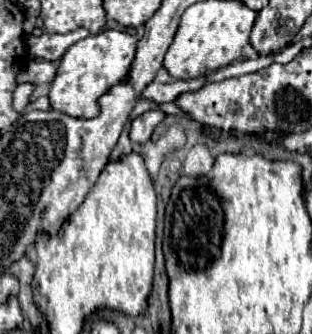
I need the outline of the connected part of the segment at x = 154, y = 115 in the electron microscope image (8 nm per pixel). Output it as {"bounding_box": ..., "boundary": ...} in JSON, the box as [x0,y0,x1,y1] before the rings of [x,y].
{"bounding_box":[129,109,165,145],"boundary":[[[151,109],[151,111],[143,113],[141,117],[137,117],[133,121],[133,125],[131,125],[131,133],[129,133],[131,141],[139,143],[139,145],[145,143],[145,141],[149,141],[153,129],[163,121],[163,117],[165,117],[165,113],[161,109]]]}

